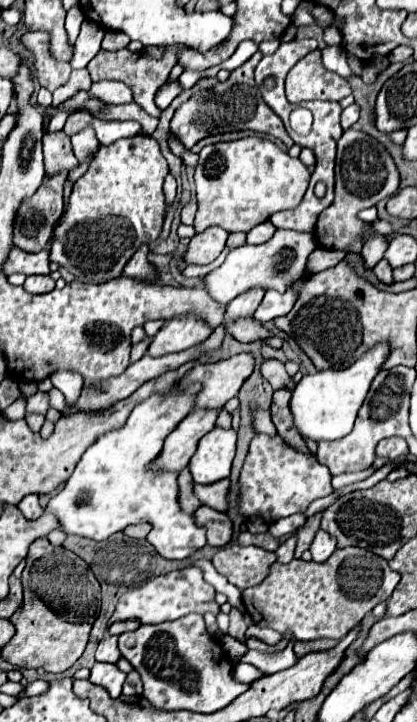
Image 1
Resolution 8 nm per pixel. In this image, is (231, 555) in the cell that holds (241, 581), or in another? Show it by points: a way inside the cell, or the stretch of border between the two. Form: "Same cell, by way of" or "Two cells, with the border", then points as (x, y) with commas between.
Same cell, by way of (234, 568)

